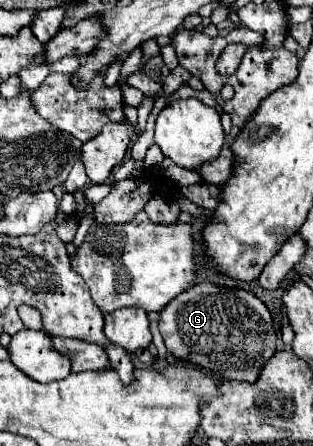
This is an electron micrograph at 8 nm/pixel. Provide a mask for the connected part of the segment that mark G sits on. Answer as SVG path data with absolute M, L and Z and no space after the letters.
M198 284L178 294L160 312L160 332L172 356L206 368L226 380L256 382L260 368L276 352L278 334L268 308L252 292Z

